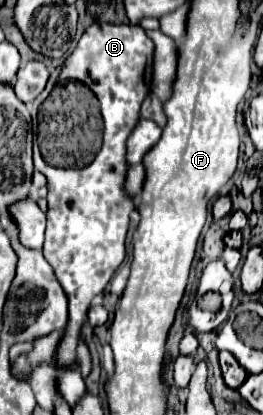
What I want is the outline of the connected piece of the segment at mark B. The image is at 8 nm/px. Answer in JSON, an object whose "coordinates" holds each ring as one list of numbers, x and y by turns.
{"coordinates":[[94,23,90,25,74,53,64,61,64,67,60,71,60,77,70,77,78,81,86,81,90,89,94,89,100,111,104,119,104,141,96,153,70,153,70,147,66,147,64,161,48,161,38,146,33,149,33,163,38,171,42,171,48,179,48,225,46,225,46,239,44,239,44,257,54,267,54,273,62,285,62,289,68,295,70,303,70,319,66,325,66,335,62,339,60,351,58,351,58,365,68,367,74,361,76,343,80,337,80,327,84,323,86,311,96,295,104,291,110,277,114,275,116,267,124,261,124,241,130,225,130,213,136,211,136,199,126,193,126,141,136,127,140,119,140,107,150,91,152,81,152,65,154,65,154,43,146,35,146,31,138,25,110,25,110,23]]}

